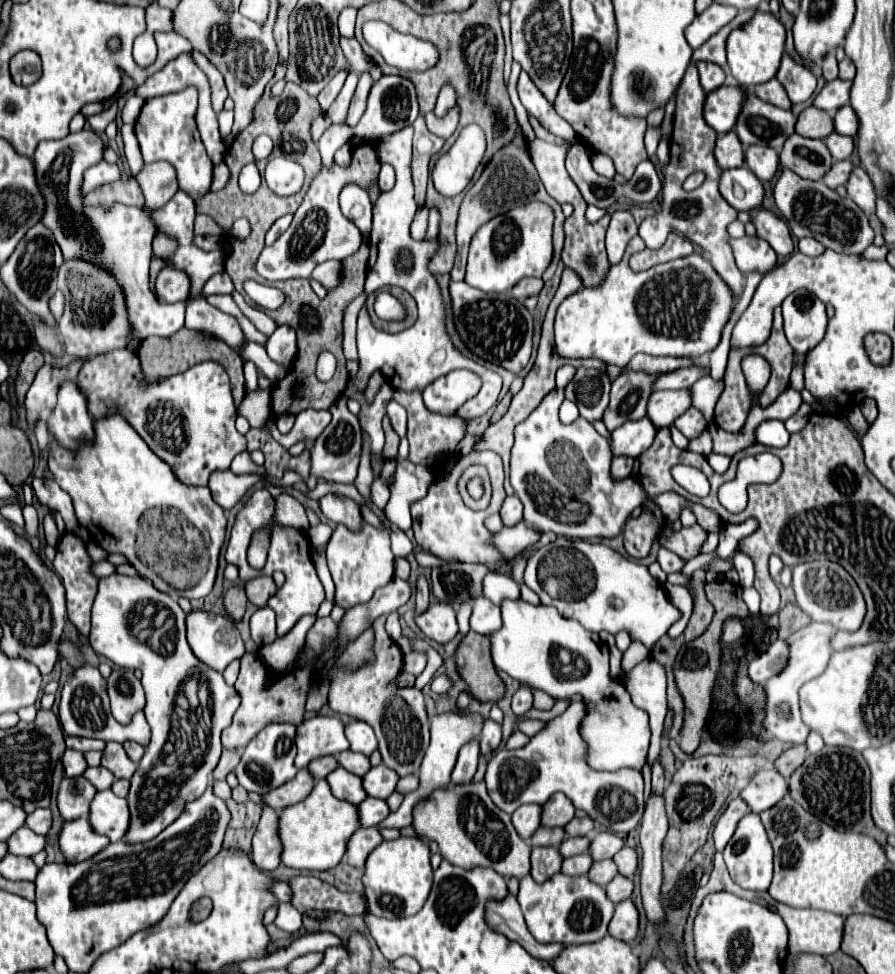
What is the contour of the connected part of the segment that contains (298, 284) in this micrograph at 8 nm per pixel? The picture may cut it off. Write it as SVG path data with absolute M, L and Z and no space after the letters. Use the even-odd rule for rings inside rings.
M363 236L359 251L349 255L343 261L343 277L341 277L339 287L331 289L331 295L327 295L325 301L321 301L313 293L307 279L291 279L291 281L275 283L275 287L285 293L285 303L275 311L267 311L267 315L273 317L279 325L295 327L297 339L299 339L299 351L297 351L297 361L295 361L293 369L273 389L273 413L275 415L281 415L281 413L297 415L299 411L303 411L307 407L329 409L329 405L333 401L337 401L337 397L343 395L343 391L347 387L347 381L349 381L349 373L347 373L347 367L345 367L347 359L343 355L343 313L345 313L347 305L363 293L363 281L365 281L365 273L367 273L369 252L368 239ZM321 351L333 351L333 355L339 361L335 377L327 383L321 383L315 377L315 363L317 363L317 357L319 357Z

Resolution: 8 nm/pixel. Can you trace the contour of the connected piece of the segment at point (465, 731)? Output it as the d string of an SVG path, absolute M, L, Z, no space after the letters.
M449 711L449 713L441 713L441 715L435 715L431 719L431 745L423 757L423 763L421 763L421 771L419 771L419 779L421 779L421 787L413 793L407 793L401 807L391 813L385 821L379 823L379 829L385 829L385 827L393 827L393 829L403 829L403 827L409 827L413 825L413 809L423 803L427 797L431 797L433 791L437 789L445 789L447 783L449 783L449 777L451 777L451 771L455 767L455 761L457 761L457 753L459 749L469 743L469 741L475 741L479 739L481 735L481 727L485 723L485 717L479 715L479 713L465 713L465 711Z

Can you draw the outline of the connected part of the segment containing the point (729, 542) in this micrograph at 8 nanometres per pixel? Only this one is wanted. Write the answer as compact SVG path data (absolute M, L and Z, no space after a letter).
M749 519L745 523L725 525L723 527L723 535L719 537L719 547L717 547L719 559L727 559L737 549L739 541L745 539L745 537L749 537L753 531L755 531L755 521L753 519Z

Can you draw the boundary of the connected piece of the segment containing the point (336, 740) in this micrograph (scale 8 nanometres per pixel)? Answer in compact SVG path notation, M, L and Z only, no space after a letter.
M311 717L297 727L297 757L295 767L303 769L313 759L349 749L343 733L343 723L337 717Z

